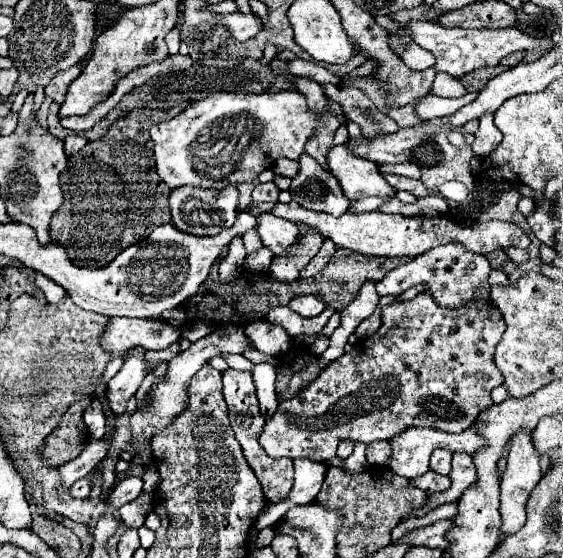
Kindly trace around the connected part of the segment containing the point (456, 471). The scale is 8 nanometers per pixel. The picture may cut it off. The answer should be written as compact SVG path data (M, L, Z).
M453 453L453 467L451 467L449 479L453 481L451 483L451 489L445 491L445 493L439 493L439 495L429 497L427 499L427 505L421 511L415 511L415 515L411 515L411 517L423 517L429 509L435 509L435 507L439 507L443 503L459 501L459 497L463 495L463 491L469 485L473 485L475 479L477 479L477 471L475 471L475 465L473 465L471 455L467 455L467 453Z

